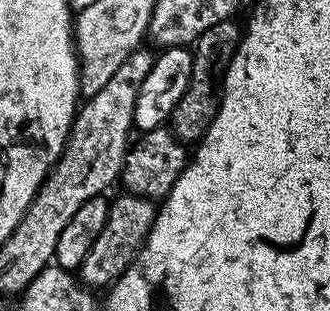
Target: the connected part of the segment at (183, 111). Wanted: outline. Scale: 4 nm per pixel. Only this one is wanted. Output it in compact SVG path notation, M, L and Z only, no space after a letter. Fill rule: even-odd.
M231 20L220 24L212 24L212 28L208 28L208 32L204 32L198 37L198 41L193 43L194 59L192 60L190 87L184 92L184 96L180 96L176 108L170 113L168 123L169 129L174 131L178 141L183 144L201 142L216 116L222 79L226 77L228 64L232 60L244 33L243 27L241 25L237 26L236 23L237 21Z

